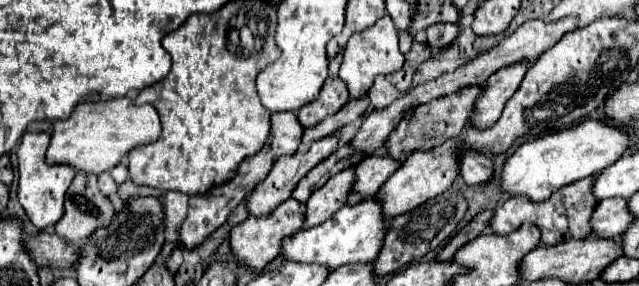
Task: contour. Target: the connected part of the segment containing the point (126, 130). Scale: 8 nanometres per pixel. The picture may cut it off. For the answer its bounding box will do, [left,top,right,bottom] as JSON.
[46,98,160,174]

